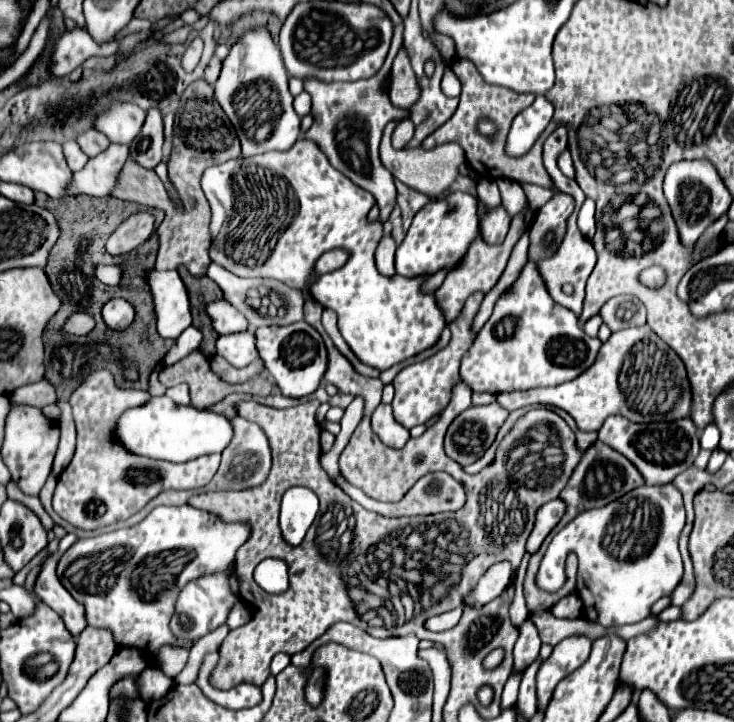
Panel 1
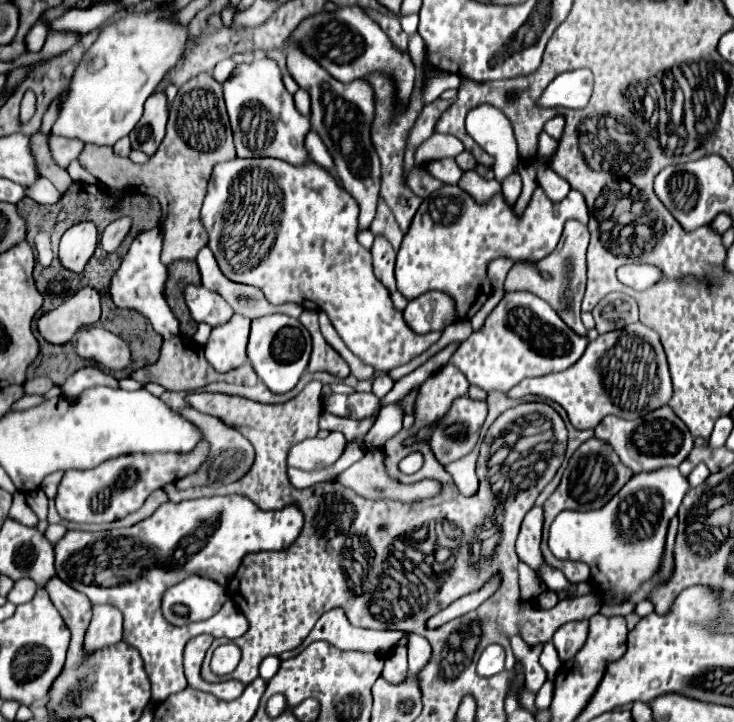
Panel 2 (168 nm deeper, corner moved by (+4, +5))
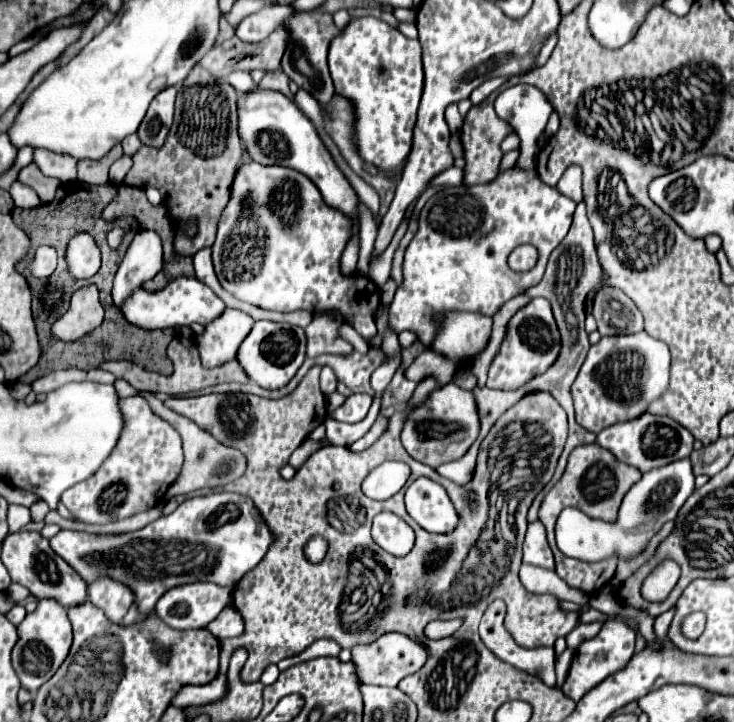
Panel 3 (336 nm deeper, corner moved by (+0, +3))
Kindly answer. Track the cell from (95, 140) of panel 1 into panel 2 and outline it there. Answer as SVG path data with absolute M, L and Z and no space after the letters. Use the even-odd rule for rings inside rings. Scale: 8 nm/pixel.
M50 137L50 151L54 161L60 167L68 167L70 161L78 159L80 151L84 149L84 145L80 143L80 139L64 139L64 137Z

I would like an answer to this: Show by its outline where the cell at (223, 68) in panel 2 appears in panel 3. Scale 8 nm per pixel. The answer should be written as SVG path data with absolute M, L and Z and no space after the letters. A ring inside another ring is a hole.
M234 71L234 73L230 73L226 79L228 79L228 83L230 83L240 95L250 93L250 91L256 89L256 85L254 85L250 73L246 73L246 71Z

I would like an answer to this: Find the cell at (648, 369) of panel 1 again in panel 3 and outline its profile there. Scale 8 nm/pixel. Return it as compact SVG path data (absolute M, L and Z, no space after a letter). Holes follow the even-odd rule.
M646 331L634 333L634 335L618 335L618 337L602 337L596 345L590 347L590 353L572 385L572 397L574 397L574 407L576 407L576 421L592 431L600 433L602 429L630 421L634 417L640 417L646 407L660 397L668 389L668 369L670 369L670 351L668 345L652 339Z

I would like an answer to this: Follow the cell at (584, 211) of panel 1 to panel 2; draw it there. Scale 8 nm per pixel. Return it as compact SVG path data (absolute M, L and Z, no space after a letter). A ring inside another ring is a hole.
M444 185L422 201L402 239L396 257L398 291L408 299L430 289L446 291L456 299L458 317L472 319L476 309L480 309L490 295L490 283L486 279L488 261L496 257L538 261L550 255L560 241L566 219L576 219L588 225L588 207L582 193L570 191L564 201L552 203L538 187L522 219L516 219L514 211L506 207L502 197L494 197L486 205L476 205L476 201L458 185ZM432 197L436 197L436 221L430 215Z

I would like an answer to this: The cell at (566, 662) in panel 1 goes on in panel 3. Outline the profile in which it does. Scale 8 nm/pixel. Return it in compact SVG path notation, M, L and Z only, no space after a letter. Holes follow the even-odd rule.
M594 621L594 623L580 623L580 625L576 625L576 629L566 635L568 647L570 647L570 649L576 649L582 641L596 637L598 631L602 629L602 625L604 625L604 621Z

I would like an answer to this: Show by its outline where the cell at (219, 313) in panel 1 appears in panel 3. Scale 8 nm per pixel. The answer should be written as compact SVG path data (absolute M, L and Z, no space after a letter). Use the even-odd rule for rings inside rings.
M196 277L172 279L160 291L146 291L142 287L134 289L124 299L124 305L120 305L120 311L124 313L124 317L132 325L136 325L144 331L156 331L156 329L166 329L166 327L182 327L182 325L190 325L190 323L206 325L206 323L214 321L218 315L222 315L224 309L226 309L226 305L222 303L222 299L212 289L208 289L208 285L198 281Z

